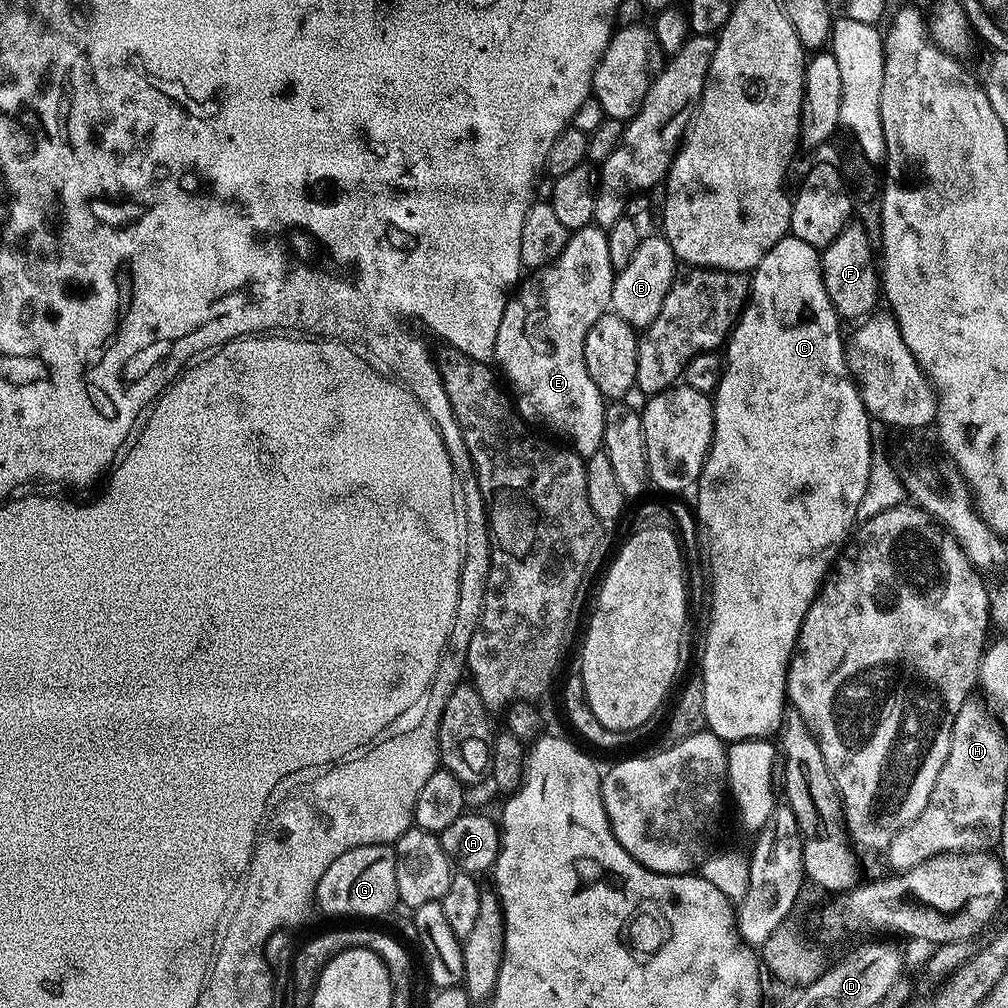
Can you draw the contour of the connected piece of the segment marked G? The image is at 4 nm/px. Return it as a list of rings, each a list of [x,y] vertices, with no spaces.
[[[387,844],[358,846],[342,854],[322,874],[316,887],[315,903],[334,916],[384,916],[398,904],[396,850]]]

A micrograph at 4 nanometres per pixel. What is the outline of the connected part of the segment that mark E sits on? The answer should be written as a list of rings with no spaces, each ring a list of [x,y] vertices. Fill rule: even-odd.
[[[590,223],[585,228],[577,228],[569,235],[566,246],[562,250],[562,254],[547,267],[533,271],[532,276],[523,281],[519,285],[518,291],[515,293],[514,302],[508,303],[506,310],[502,314],[502,326],[498,326],[498,342],[494,346],[491,355],[496,359],[495,367],[502,373],[503,379],[512,383],[511,391],[514,393],[514,407],[525,421],[531,422],[533,425],[545,424],[552,432],[557,432],[560,436],[565,436],[567,443],[573,452],[585,458],[593,456],[595,452],[601,451],[604,446],[604,409],[606,401],[604,395],[598,390],[598,386],[594,386],[594,378],[590,378],[590,374],[586,370],[586,334],[590,334],[590,326],[594,326],[594,322],[598,322],[598,318],[602,318],[604,313],[612,307],[612,281],[614,273],[610,266],[610,246],[608,245],[608,234],[603,228],[596,227],[595,223]]]

